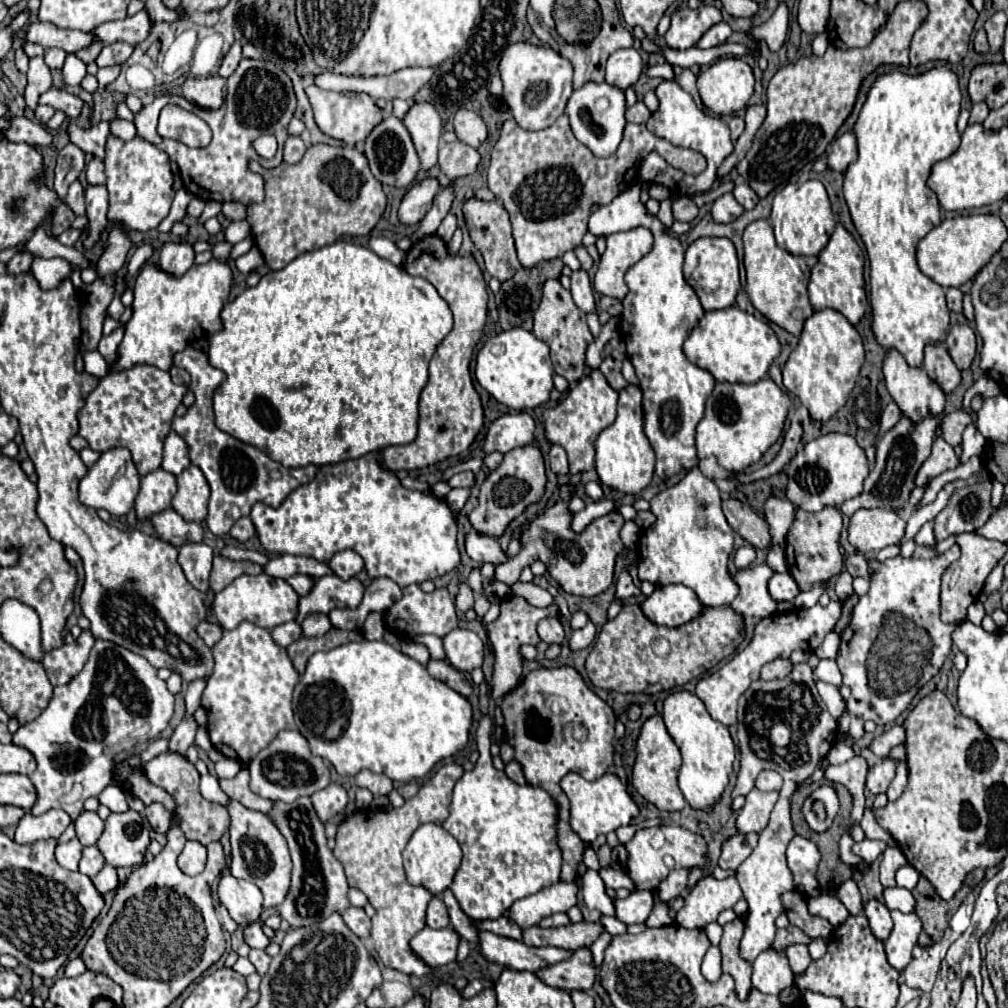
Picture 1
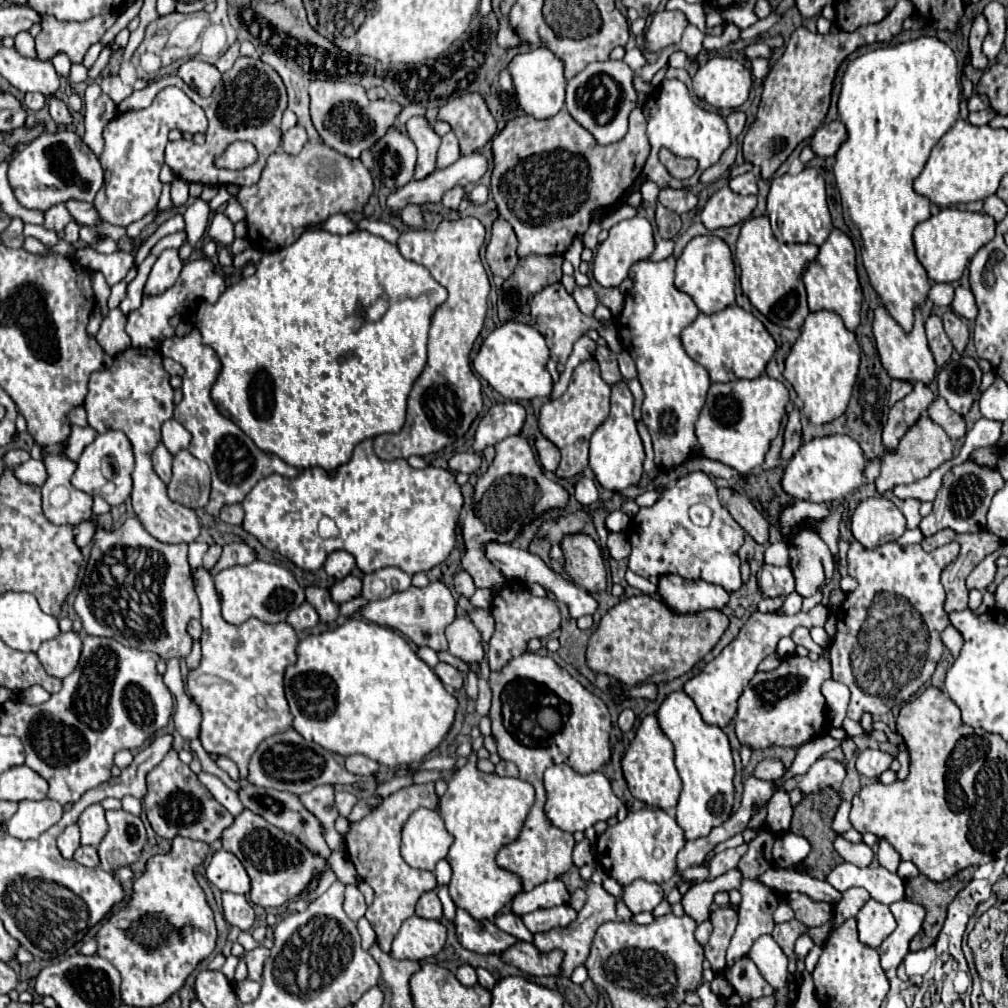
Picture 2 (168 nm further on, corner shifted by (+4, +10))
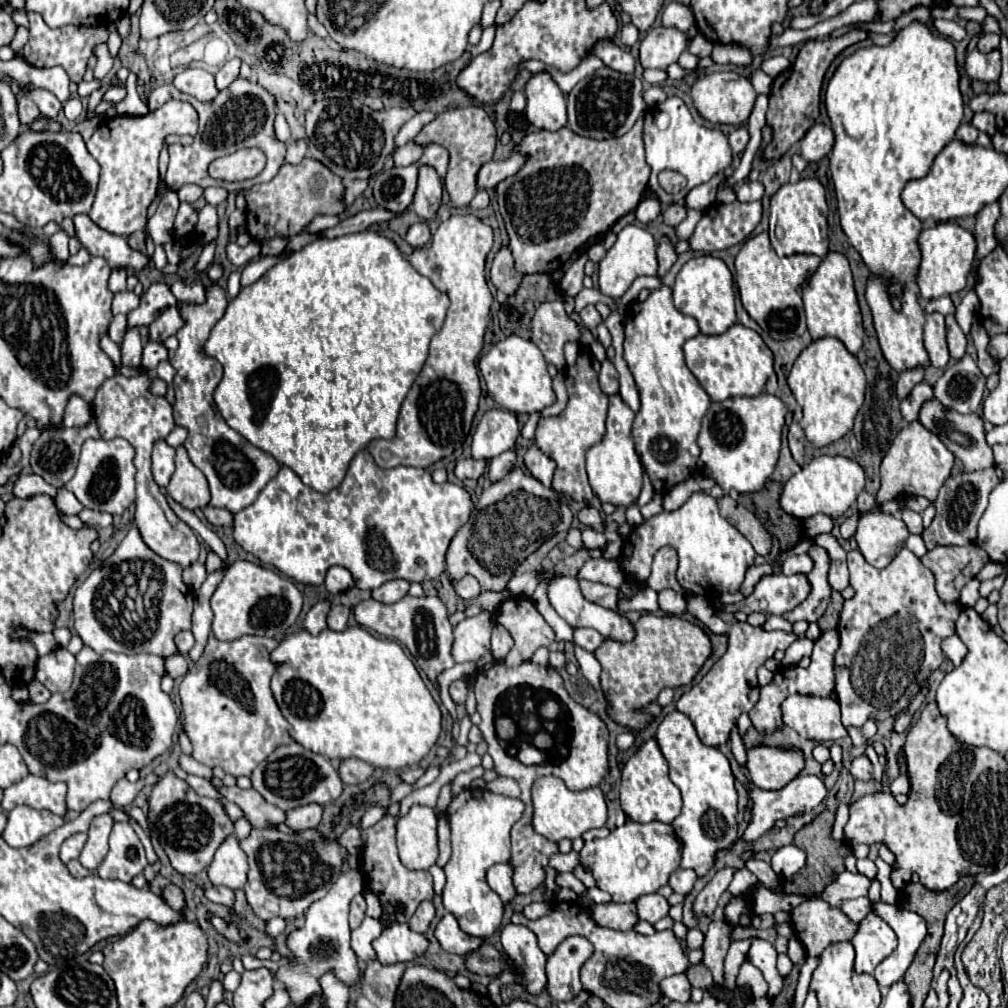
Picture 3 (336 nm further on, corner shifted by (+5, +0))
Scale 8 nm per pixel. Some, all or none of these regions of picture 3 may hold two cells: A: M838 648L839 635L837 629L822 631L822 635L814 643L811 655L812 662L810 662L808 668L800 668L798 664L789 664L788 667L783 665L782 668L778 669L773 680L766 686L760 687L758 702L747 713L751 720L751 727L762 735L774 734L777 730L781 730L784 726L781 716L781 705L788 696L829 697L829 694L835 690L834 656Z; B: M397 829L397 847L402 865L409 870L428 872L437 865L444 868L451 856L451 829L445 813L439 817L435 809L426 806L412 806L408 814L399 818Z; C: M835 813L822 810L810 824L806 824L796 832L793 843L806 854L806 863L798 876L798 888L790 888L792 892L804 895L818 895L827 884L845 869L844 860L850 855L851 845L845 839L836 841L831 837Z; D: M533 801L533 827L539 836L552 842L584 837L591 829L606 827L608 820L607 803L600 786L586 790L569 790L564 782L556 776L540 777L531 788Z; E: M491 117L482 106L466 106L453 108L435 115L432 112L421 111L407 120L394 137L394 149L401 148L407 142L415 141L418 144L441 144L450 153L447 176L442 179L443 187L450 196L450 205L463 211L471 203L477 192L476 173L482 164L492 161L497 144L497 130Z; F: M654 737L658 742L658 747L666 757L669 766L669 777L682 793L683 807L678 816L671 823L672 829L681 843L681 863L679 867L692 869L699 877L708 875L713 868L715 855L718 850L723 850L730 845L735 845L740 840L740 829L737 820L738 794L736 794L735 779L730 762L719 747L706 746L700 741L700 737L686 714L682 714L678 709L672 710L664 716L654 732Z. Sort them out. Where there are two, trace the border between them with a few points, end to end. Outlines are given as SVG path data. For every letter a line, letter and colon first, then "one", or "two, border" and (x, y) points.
A: one
B: two, border (437, 817), (436, 837), (438, 854), (435, 864)
C: one
D: one
E: two, border (435, 115), (423, 128), (413, 140)
F: one

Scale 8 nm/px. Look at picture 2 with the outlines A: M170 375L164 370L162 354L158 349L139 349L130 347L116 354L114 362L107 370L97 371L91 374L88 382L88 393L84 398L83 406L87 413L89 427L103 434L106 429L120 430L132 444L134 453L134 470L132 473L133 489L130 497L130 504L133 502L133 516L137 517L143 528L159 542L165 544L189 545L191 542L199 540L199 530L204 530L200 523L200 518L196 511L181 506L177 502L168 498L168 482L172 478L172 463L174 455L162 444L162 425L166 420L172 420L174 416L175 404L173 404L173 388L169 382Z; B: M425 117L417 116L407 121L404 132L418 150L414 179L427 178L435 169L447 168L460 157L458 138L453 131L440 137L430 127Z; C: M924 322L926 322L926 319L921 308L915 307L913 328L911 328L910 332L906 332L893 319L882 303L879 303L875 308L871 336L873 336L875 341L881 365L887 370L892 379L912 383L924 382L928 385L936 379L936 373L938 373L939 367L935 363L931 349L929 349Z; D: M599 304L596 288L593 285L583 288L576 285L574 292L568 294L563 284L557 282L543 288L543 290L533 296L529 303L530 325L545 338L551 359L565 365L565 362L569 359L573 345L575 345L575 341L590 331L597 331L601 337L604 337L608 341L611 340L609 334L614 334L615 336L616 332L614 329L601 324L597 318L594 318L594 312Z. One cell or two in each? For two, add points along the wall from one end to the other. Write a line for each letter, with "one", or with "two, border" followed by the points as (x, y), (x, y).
A: two, border (161, 443), (151, 452), (151, 463), (155, 473), (165, 484)
B: two, border (442, 137), (435, 159), (436, 168)
C: one
D: two, border (572, 294), (571, 296), (575, 304), (584, 313), (593, 316)

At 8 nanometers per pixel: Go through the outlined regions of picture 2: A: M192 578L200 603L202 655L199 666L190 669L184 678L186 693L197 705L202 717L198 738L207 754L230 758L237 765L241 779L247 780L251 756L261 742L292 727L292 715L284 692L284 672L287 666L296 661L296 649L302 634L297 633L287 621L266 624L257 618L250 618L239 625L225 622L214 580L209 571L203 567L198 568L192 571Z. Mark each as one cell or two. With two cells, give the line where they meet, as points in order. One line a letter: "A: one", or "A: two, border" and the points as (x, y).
A: one

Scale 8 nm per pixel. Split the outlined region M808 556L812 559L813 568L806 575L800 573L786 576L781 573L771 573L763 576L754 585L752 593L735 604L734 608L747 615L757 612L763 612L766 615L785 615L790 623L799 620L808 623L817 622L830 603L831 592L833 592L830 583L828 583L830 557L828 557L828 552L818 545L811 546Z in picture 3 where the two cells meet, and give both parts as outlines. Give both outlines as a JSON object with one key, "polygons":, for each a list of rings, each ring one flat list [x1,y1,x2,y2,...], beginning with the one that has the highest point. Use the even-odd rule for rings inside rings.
{"polygons":[[[814,545,808,550,808,556,813,562,812,570,806,573,806,578,810,584,810,593,794,610,785,614,790,623,799,620,808,623,817,622,830,603,831,592,833,592,830,583,828,583,830,569,828,552,824,548]],[[771,573,754,585,754,590,735,609,744,614,763,612,766,615,785,615,804,601,810,593,810,584,804,573,786,576]]]}

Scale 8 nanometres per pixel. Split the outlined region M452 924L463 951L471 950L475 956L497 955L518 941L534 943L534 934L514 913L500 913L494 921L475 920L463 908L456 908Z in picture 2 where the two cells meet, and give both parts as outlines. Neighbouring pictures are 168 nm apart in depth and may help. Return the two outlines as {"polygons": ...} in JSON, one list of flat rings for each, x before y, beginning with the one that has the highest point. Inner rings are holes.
{"polygons":[[[456,908,454,920,455,934,463,951,471,950,473,955,492,955,510,949,518,941,511,934,499,930,494,921,475,920,463,908]],[[500,913,494,919,499,930,511,934,517,941,534,943,534,934,523,924,521,917,514,913]]]}

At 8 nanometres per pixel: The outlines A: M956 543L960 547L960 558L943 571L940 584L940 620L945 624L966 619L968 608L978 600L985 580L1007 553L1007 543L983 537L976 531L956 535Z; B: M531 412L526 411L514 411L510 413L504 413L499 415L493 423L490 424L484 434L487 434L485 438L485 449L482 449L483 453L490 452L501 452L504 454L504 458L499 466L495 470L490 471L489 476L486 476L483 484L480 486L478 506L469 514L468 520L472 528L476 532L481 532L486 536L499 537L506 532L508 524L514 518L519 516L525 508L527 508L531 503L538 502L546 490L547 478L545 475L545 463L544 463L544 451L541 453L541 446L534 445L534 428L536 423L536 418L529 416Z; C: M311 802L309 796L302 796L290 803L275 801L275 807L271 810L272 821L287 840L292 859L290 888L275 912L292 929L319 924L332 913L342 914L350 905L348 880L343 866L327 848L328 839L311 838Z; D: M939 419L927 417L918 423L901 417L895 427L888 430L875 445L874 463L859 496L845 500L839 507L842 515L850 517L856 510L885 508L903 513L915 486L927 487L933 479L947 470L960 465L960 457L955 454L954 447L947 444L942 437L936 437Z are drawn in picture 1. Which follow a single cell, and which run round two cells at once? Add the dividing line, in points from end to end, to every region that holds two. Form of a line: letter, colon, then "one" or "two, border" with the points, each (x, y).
A: one
B: two, border (532, 444), (514, 447), (504, 454)
C: one
D: two, border (936, 437), (932, 441), (930, 453), (916, 472), (914, 478), (915, 485)

